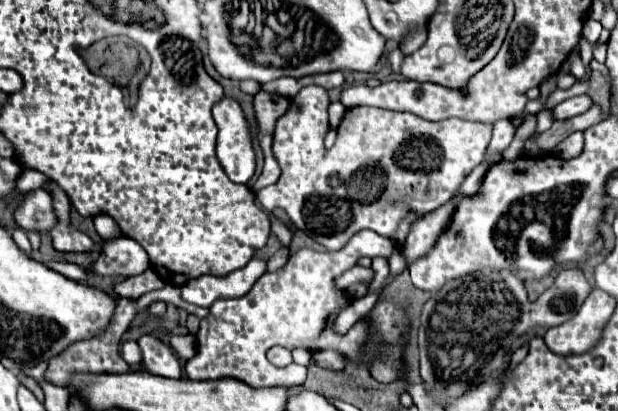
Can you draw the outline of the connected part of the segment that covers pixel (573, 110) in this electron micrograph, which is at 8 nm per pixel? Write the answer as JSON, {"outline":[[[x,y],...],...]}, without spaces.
{"outline":[[[579,95],[579,97],[571,97],[571,99],[563,101],[563,103],[559,103],[557,107],[553,107],[551,113],[553,113],[555,121],[561,121],[561,119],[569,119],[569,117],[581,115],[589,107],[591,107],[591,99],[587,95]]]}

